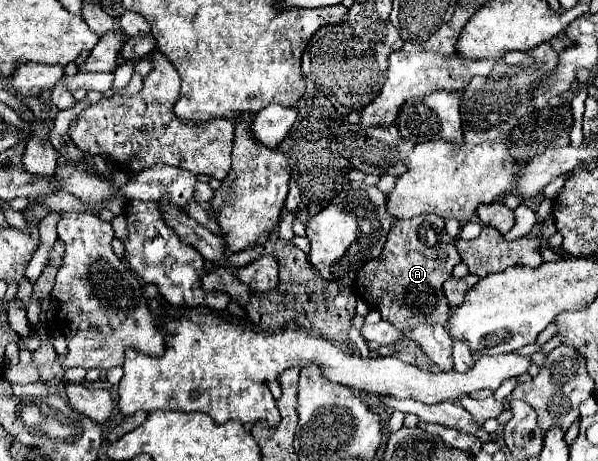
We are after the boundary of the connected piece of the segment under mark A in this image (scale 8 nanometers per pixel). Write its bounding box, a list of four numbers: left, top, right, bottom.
[355,215,459,329]

